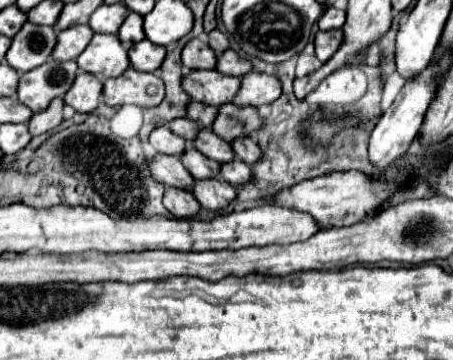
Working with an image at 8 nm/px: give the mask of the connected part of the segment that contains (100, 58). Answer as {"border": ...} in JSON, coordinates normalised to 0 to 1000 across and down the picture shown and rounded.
{"border":[[[212,92],[199,114],[199,125],[172,153],[168,164],[172,192],[216,208],[216,214],[260,214],[269,208],[283,186],[283,147],[269,136],[265,114],[256,97],[221,97]]]}

